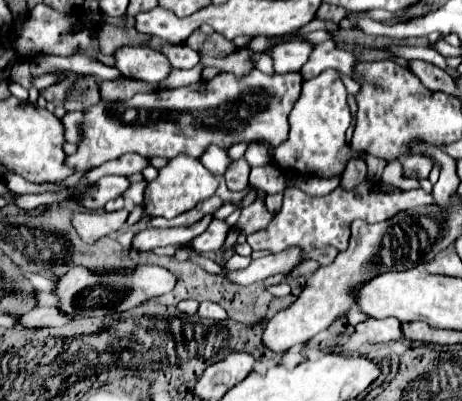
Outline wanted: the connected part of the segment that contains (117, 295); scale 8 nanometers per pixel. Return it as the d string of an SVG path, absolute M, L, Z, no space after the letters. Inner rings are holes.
M139 265L131 273L109 273L109 275L95 275L85 267L73 267L59 279L57 285L57 299L59 307L69 313L71 317L101 317L111 311L123 313L151 297L169 293L175 287L177 279L171 271L157 265Z

